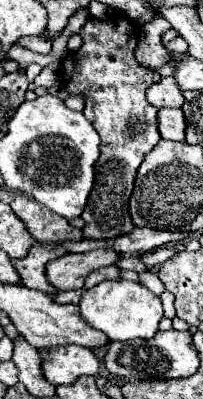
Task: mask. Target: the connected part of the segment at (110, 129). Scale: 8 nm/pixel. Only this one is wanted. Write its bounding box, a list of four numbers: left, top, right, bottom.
[62,17,162,239]

